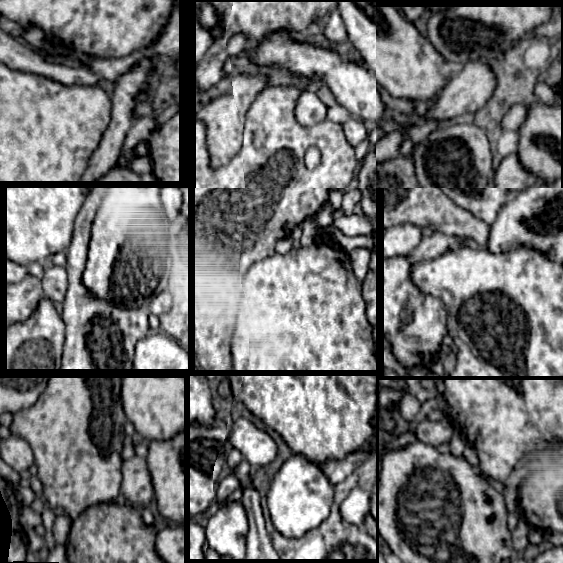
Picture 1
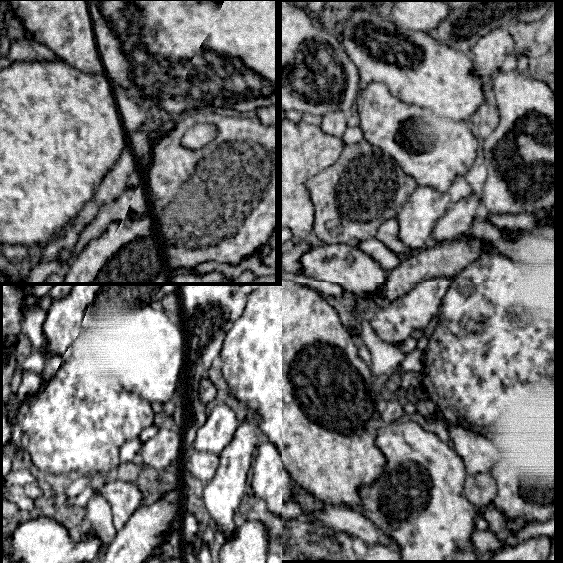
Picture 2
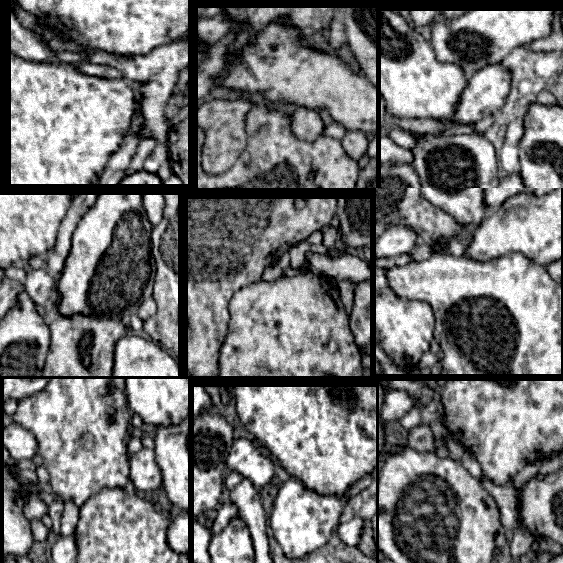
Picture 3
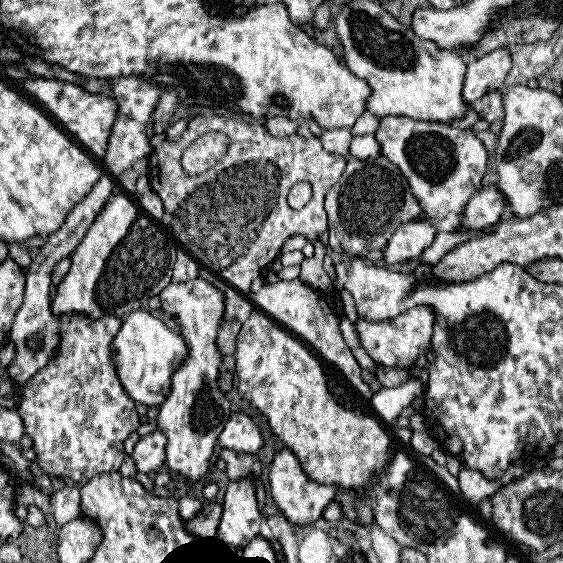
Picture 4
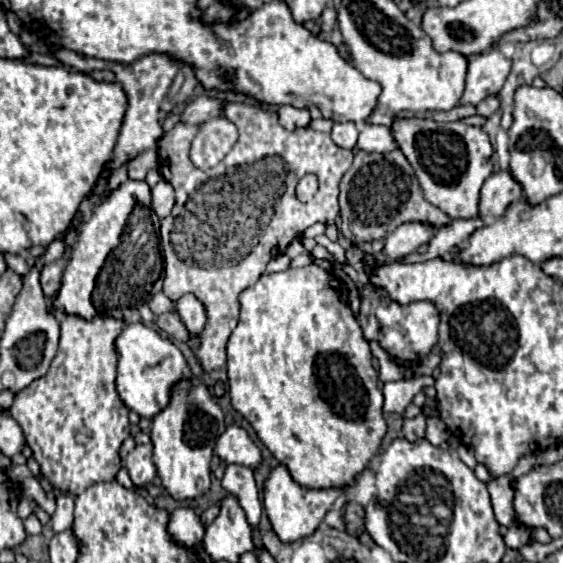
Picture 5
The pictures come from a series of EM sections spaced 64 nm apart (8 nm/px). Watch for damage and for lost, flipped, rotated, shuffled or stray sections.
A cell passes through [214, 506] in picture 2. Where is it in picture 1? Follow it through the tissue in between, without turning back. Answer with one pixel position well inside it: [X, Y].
[227, 533]

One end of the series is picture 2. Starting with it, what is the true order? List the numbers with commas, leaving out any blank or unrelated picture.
2, 4, 5, 3, 1

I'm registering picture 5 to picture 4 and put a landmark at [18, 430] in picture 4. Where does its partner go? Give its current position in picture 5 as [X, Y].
[12, 436]

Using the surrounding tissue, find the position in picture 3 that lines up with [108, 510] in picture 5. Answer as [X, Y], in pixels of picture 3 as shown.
[112, 513]

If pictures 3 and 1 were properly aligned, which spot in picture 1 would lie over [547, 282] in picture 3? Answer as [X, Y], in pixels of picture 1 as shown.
[559, 275]

